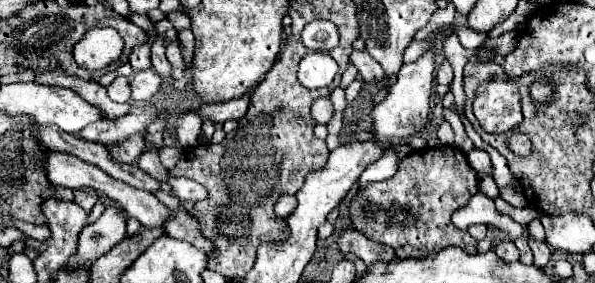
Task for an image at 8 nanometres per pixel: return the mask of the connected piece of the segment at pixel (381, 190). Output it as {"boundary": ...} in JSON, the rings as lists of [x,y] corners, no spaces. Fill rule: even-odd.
{"boundary":[[[443,146],[443,150],[427,148],[423,152],[411,152],[401,160],[399,170],[393,178],[383,180],[383,182],[371,182],[365,186],[363,192],[357,190],[349,208],[351,226],[359,230],[361,234],[365,234],[367,238],[391,246],[397,258],[425,258],[427,254],[433,254],[441,250],[443,246],[461,246],[467,254],[475,254],[477,242],[471,238],[467,230],[459,230],[457,226],[453,226],[451,216],[457,208],[467,206],[469,198],[477,190],[479,190],[479,176],[467,164],[467,158],[459,148]]]}

